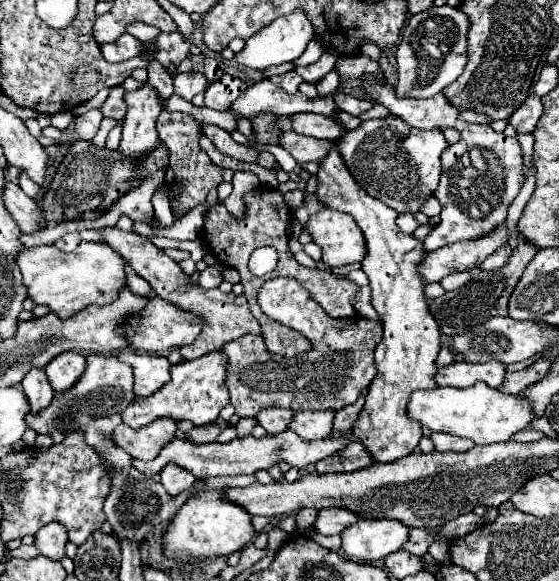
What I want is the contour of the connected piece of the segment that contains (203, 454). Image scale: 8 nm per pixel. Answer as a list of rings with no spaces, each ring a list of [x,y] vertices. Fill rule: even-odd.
[[[286,430],[282,434],[276,436],[264,436],[264,438],[254,438],[254,436],[244,436],[244,438],[236,438],[232,442],[220,444],[220,442],[212,442],[212,444],[194,444],[190,440],[178,440],[174,438],[170,444],[166,444],[162,448],[162,452],[158,454],[158,458],[154,458],[152,462],[142,462],[142,460],[134,460],[134,466],[142,472],[146,472],[146,476],[152,476],[156,472],[160,472],[166,464],[174,462],[182,468],[186,468],[188,472],[192,472],[196,478],[210,478],[210,476],[234,476],[234,474],[254,474],[258,470],[268,470],[270,466],[276,466],[280,462],[286,462],[298,470],[314,466],[318,460],[324,460],[326,456],[332,456],[334,452],[340,452],[350,440],[354,440],[354,434],[348,432],[344,436],[332,438],[326,436],[322,440],[302,440],[298,434]]]

